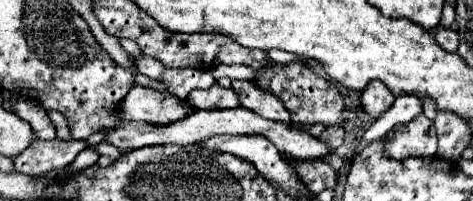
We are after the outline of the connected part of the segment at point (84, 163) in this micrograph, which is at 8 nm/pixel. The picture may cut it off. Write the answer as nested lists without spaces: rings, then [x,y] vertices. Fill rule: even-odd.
[[[85,149],[85,151],[81,151],[81,153],[75,157],[75,161],[69,165],[69,171],[73,171],[73,173],[75,173],[75,171],[83,171],[83,169],[95,165],[97,159],[99,159],[99,155],[97,155],[95,151]]]

